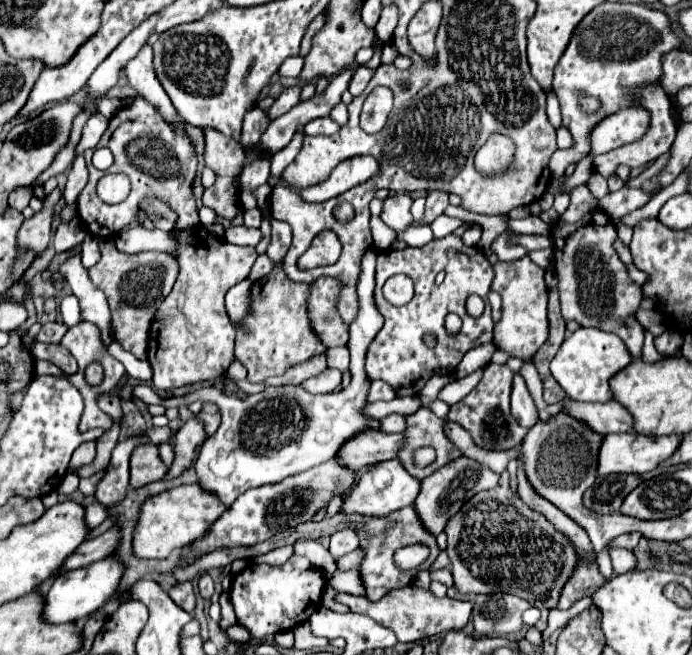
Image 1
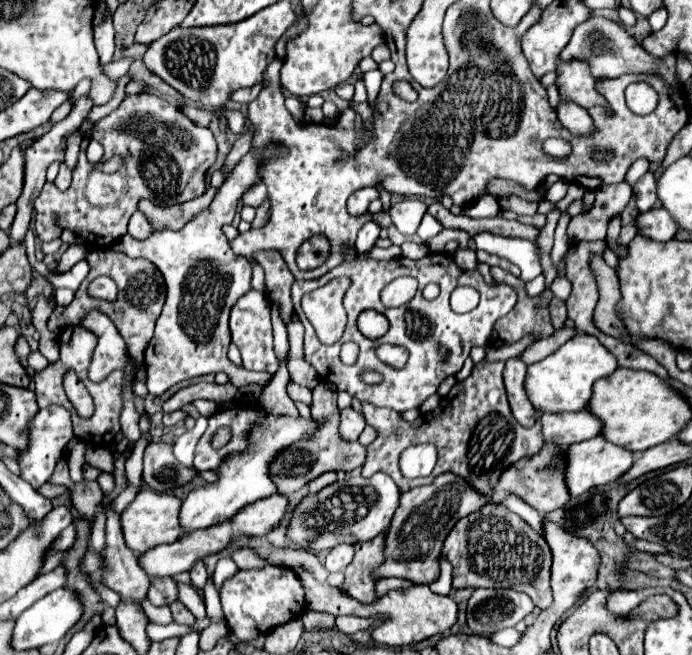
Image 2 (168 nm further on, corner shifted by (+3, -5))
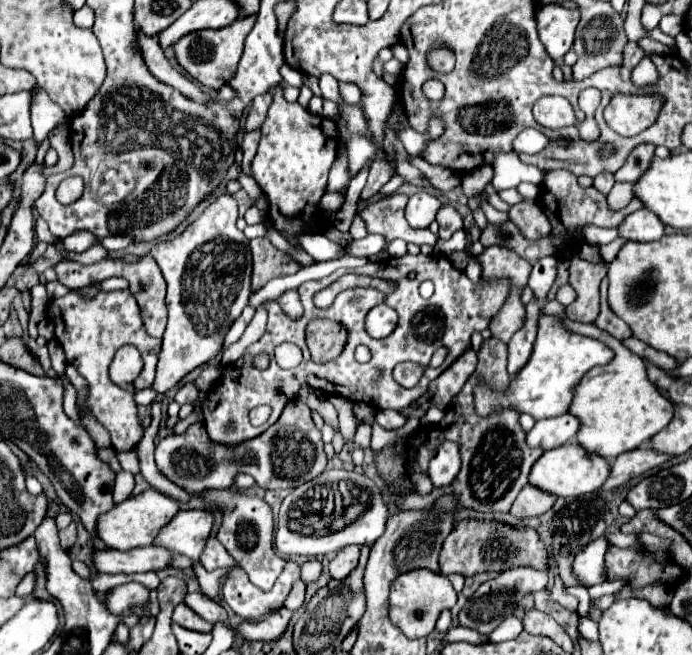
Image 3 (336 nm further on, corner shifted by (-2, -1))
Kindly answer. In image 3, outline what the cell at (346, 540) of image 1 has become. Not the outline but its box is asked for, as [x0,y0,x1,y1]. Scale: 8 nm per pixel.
[328,546,360,580]

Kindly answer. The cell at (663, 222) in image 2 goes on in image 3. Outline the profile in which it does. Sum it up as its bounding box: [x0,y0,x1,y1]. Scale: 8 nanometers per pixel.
[618,210,664,242]

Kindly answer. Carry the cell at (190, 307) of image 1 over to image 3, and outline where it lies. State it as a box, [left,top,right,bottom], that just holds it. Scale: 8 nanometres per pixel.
[152,194,250,394]

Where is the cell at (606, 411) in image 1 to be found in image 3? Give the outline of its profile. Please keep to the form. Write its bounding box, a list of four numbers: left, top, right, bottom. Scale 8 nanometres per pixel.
[526,414,578,450]

